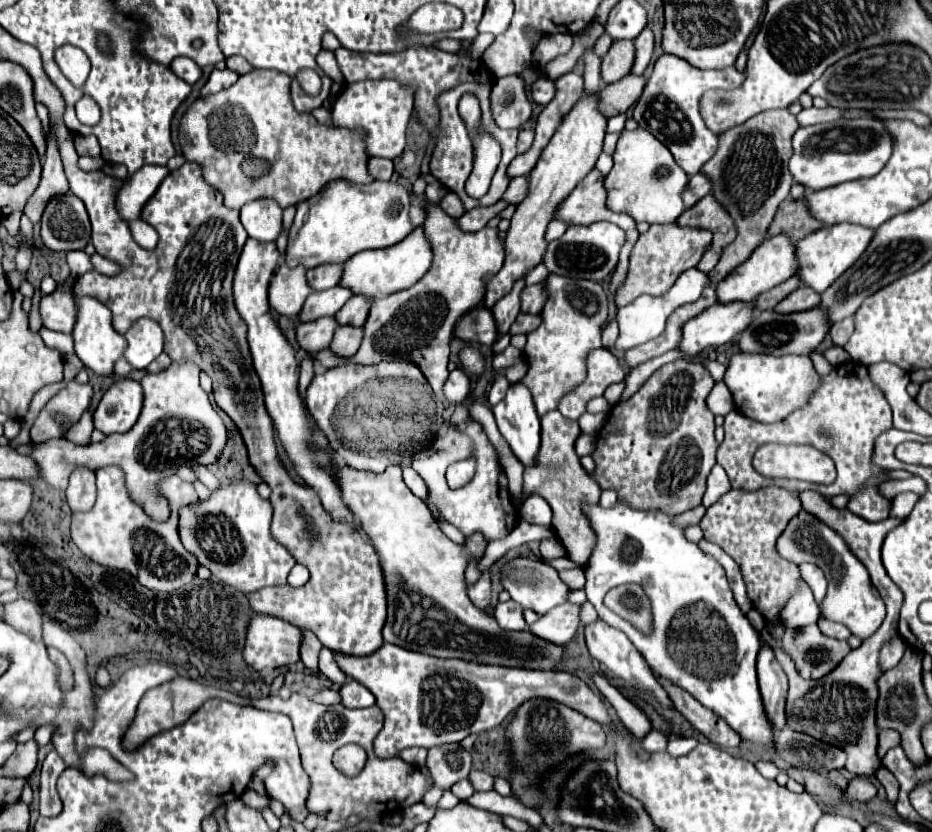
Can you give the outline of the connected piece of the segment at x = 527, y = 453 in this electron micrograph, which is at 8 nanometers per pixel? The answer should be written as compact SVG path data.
M521 382L511 384L505 398L493 408L493 414L499 432L511 446L513 454L521 460L523 466L533 466L541 444L541 426L527 386Z

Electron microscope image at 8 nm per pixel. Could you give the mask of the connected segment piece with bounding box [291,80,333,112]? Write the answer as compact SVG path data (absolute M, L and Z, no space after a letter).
M323 80L323 90L321 90L321 94L319 96L307 96L303 90L301 90L301 86L299 86L299 82L291 82L291 100L293 100L293 106L295 106L295 110L297 112L311 112L311 110L315 110L315 108L321 108L323 106L323 102L329 98L329 94L331 94L331 80Z

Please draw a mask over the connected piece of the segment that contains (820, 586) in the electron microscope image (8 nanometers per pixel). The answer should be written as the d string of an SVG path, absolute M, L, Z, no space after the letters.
M803 564L799 565L800 573L803 574L803 580L809 584L809 588L813 590L813 596L817 602L823 600L825 592L827 592L827 580L825 580L825 574L823 570L819 570L815 564Z

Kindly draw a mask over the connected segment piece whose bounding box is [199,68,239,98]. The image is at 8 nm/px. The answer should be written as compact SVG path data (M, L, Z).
M225 68L225 70L213 70L211 76L209 76L209 80L207 80L207 84L201 88L199 96L205 98L209 94L217 94L219 90L229 88L231 84L235 84L237 78L239 78L239 74L233 72L233 70L229 70L229 68Z

